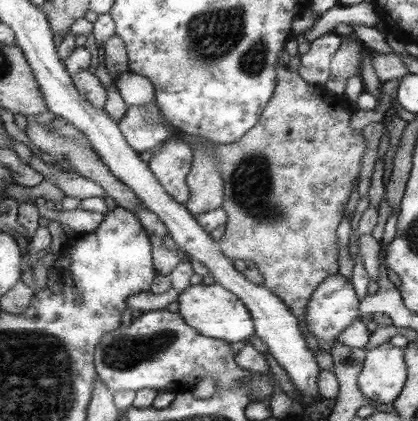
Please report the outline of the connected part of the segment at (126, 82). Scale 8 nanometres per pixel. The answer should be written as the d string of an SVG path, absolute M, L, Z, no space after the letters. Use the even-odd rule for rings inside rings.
M131 71L121 72L112 79L112 82L128 107L154 102L153 85L143 76L133 74Z

